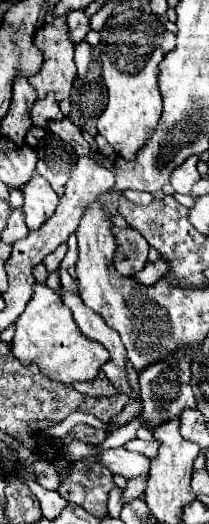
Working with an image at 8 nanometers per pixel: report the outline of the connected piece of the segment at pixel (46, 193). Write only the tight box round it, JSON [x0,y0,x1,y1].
[23,175,57,229]

